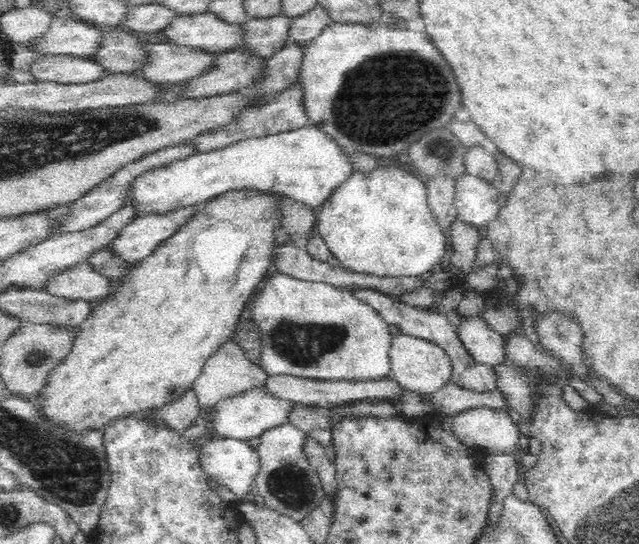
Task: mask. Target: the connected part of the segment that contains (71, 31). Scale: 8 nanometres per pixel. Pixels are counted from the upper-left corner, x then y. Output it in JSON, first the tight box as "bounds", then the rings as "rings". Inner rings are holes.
{"bounds":[28,16,105,59],"rings":[[[53,16],[48,32],[36,44],[28,46],[51,56],[71,55],[91,59],[102,45],[105,29],[74,18]]]}

